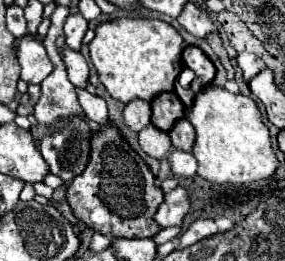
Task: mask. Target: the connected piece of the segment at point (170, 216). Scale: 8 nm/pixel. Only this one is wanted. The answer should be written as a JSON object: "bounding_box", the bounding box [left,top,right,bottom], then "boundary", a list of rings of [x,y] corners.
{"bounding_box":[154,185,188,229],"boundary":[[[178,185],[174,191],[170,191],[170,193],[164,195],[164,201],[162,201],[162,205],[158,207],[154,221],[156,221],[162,229],[166,229],[166,227],[180,225],[186,213],[188,213],[188,197],[186,197],[184,187]]]}

